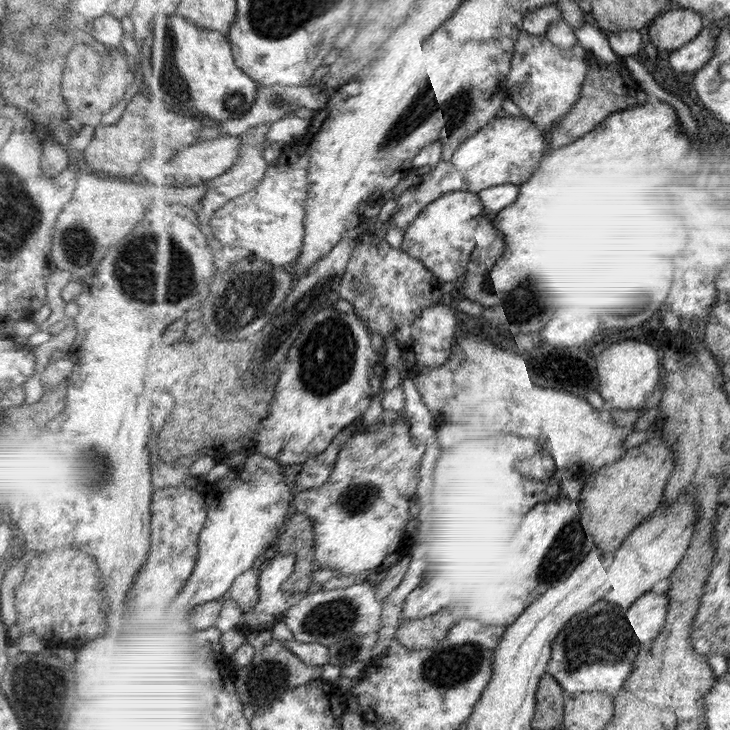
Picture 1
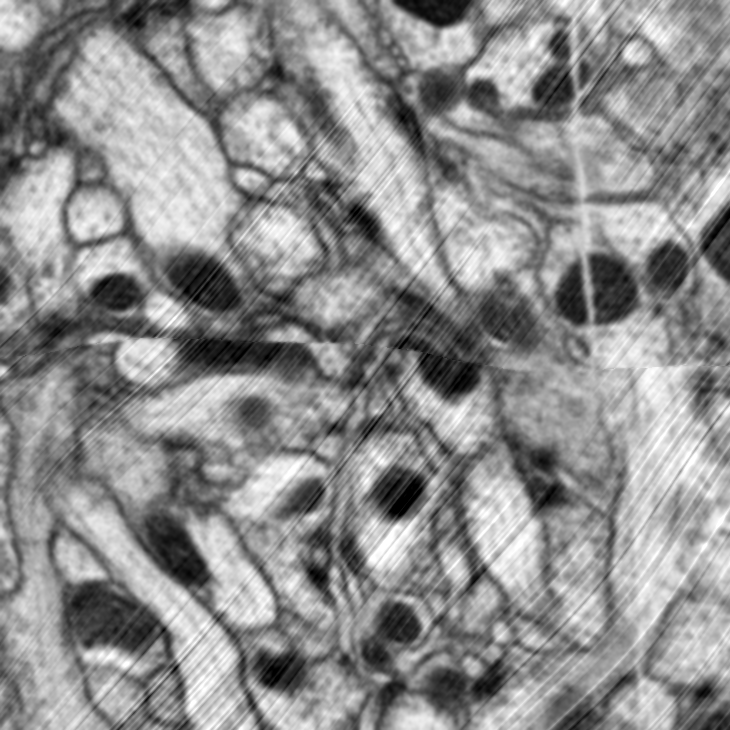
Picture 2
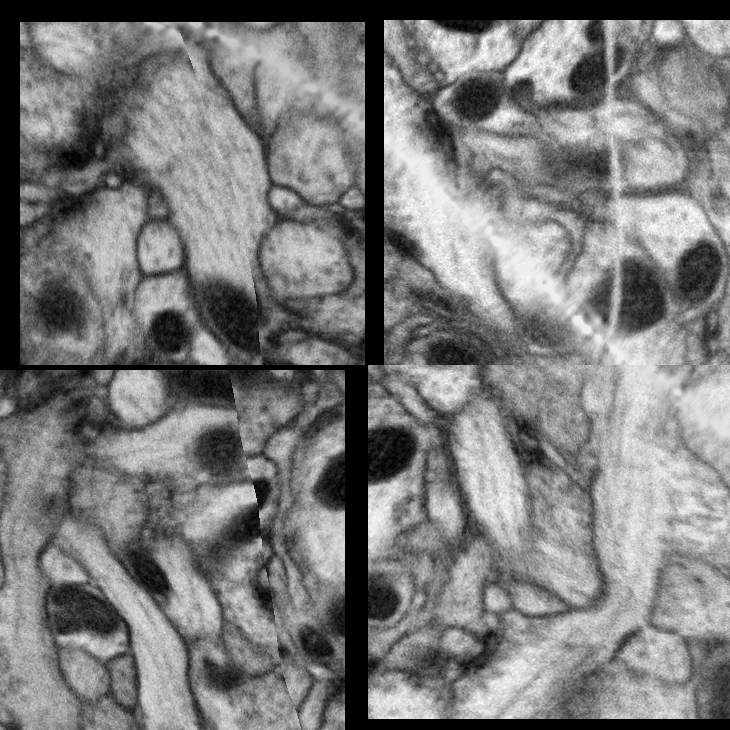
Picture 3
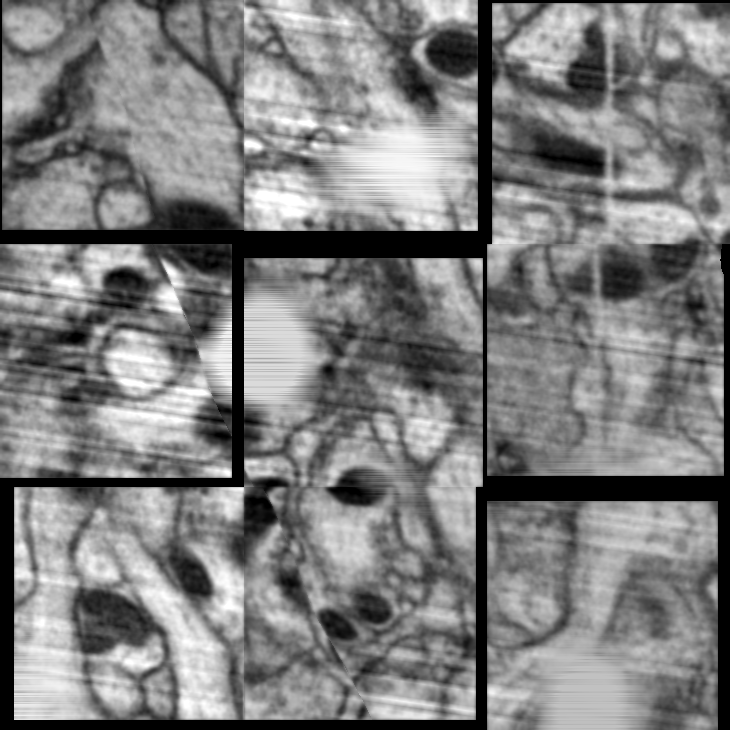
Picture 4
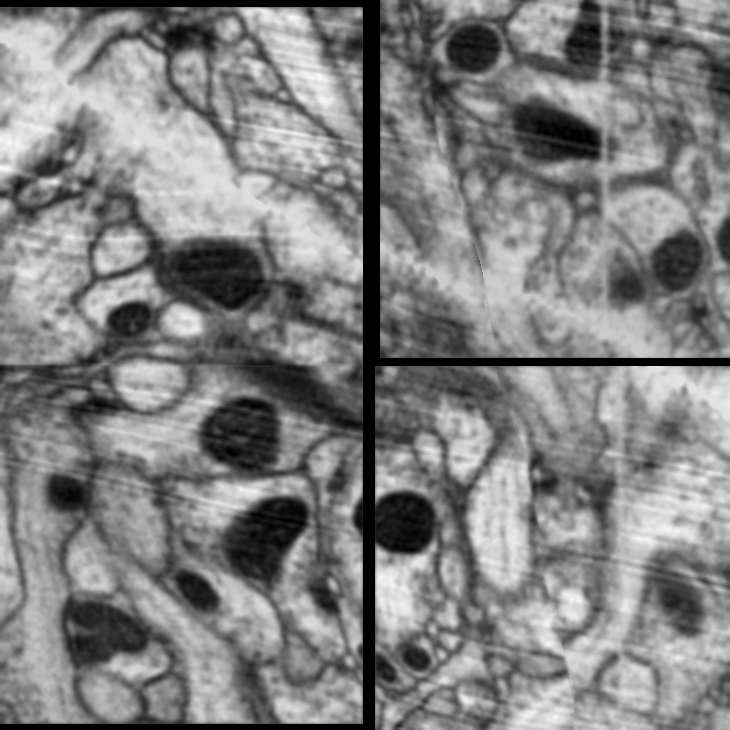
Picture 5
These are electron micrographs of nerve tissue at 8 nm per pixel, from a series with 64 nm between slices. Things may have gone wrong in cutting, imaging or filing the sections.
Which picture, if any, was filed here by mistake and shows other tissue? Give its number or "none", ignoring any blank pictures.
none

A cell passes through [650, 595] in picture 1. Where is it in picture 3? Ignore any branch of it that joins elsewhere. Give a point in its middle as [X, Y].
[63, 568]

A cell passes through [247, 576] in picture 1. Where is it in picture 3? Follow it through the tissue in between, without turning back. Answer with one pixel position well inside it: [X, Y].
[469, 569]

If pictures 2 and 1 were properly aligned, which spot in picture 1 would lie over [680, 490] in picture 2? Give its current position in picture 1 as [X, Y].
[94, 449]

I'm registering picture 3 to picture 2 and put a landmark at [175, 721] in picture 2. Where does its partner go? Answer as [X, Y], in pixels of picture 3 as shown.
[133, 709]

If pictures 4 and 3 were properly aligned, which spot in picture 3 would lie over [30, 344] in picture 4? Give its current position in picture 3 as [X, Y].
[43, 377]

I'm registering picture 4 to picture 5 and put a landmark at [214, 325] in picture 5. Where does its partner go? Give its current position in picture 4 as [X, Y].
[190, 284]

